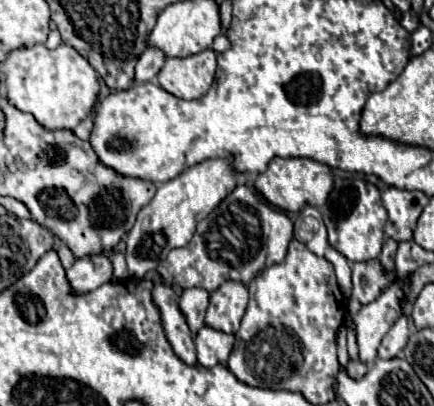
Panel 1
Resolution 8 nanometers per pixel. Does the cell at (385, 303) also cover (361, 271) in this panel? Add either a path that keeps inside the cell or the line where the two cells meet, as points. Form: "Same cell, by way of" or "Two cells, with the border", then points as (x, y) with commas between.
Two cells, with the border (349, 315), (357, 314), (362, 306), (372, 303), (395, 279)

